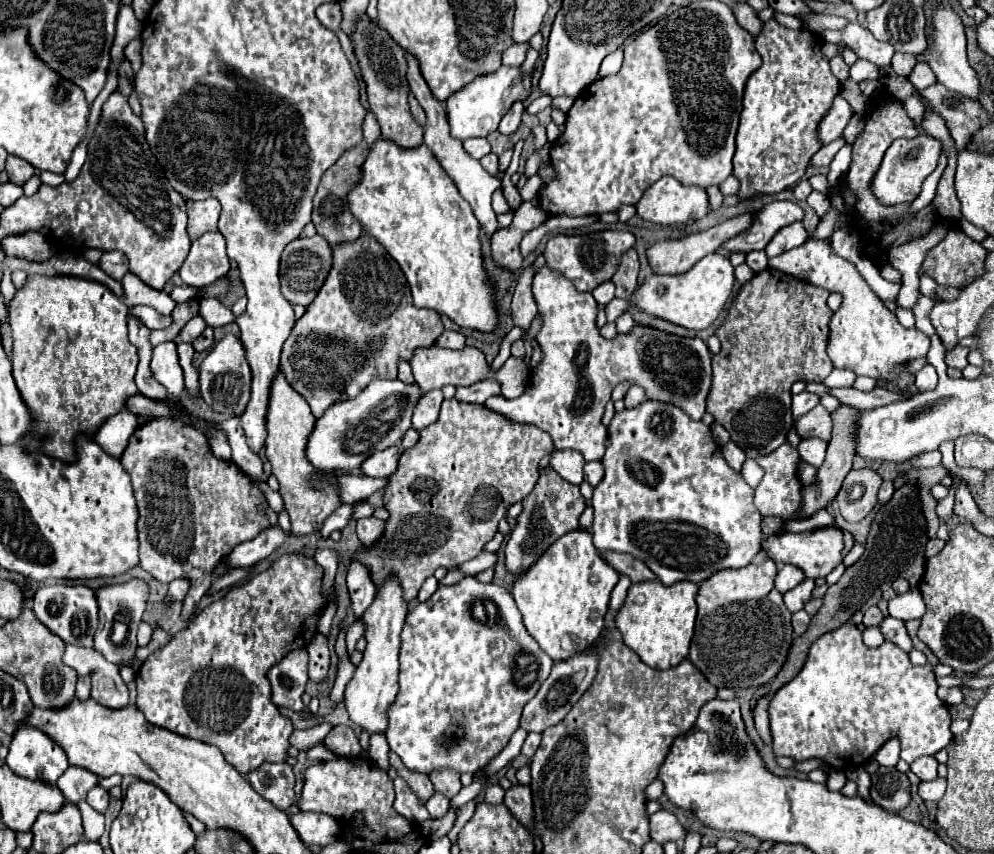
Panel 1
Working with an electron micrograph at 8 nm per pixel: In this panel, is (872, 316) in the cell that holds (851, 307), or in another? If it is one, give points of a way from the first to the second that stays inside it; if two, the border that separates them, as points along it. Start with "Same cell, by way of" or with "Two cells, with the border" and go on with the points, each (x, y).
Same cell, by way of (862, 312)

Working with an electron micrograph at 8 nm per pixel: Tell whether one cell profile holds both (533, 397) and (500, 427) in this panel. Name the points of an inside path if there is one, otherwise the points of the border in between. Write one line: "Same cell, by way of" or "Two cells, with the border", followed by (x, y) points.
Two cells, with the border (484, 405), (488, 410), (497, 412), (500, 416), (506, 417), (506, 420), (510, 422), (532, 425), (541, 431), (547, 432), (554, 443), (555, 449)

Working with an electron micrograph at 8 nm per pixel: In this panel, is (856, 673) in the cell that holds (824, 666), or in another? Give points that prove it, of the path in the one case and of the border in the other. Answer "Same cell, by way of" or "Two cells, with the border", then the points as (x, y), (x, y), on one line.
Same cell, by way of (840, 670)

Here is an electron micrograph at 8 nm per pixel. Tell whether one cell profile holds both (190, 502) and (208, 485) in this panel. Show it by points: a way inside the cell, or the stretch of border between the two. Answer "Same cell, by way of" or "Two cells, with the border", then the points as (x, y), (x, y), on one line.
Same cell, by way of (205, 499)

